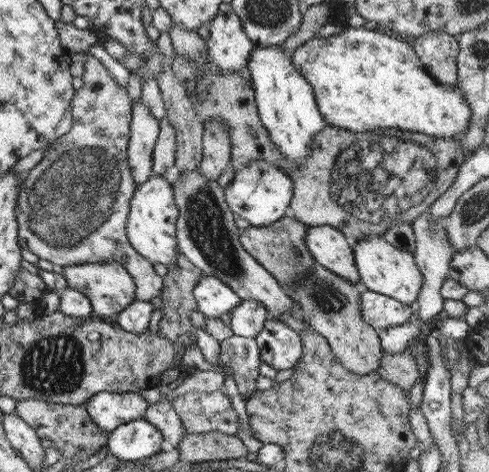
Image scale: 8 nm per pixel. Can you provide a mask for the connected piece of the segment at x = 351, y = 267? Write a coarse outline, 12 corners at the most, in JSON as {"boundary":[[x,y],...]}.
{"boundary":[[309,226],[313,260],[349,284],[360,284],[352,246],[331,226]]}

